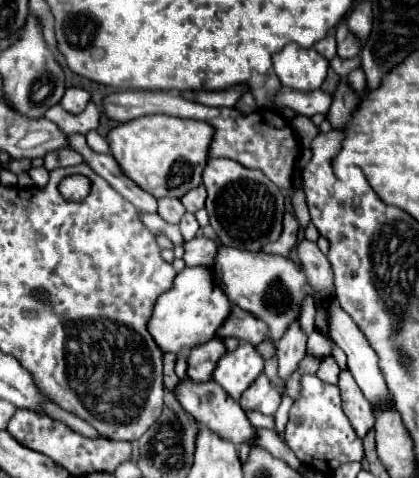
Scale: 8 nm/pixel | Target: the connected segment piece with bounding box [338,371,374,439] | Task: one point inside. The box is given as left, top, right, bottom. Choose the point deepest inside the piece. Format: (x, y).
(359, 411)

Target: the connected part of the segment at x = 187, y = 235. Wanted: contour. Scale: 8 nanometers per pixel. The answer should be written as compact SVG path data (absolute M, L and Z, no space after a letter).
M184 213L178 227L180 227L180 233L182 233L184 241L190 241L192 237L196 237L196 231L198 231L200 225L198 225L198 221L196 221L196 217L192 213Z

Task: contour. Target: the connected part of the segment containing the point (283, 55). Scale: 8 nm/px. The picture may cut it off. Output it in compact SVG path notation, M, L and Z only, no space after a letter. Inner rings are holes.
M296 43L274 55L274 71L284 87L296 91L316 91L326 79L328 61L316 49L304 49Z

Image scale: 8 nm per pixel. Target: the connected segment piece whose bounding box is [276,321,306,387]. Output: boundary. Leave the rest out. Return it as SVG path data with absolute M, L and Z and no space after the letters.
M298 321L288 327L284 337L276 343L276 349L278 349L278 377L286 387L288 375L296 371L300 359L304 359L306 355L306 335L300 331Z

